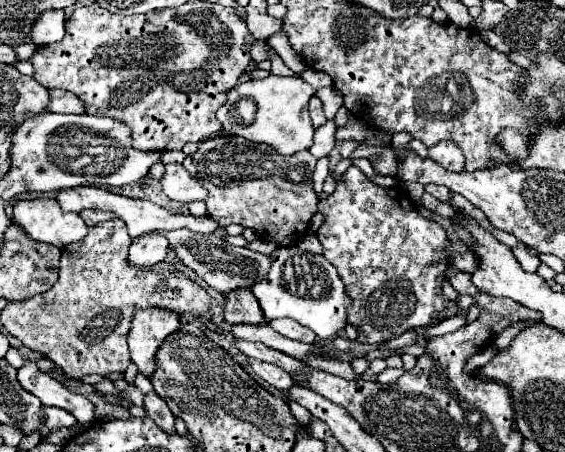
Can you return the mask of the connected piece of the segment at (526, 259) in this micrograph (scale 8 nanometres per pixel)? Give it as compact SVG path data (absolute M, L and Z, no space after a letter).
M516 247L516 249L514 249L514 257L518 259L518 263L520 263L528 273L536 273L536 269L538 269L538 265L540 265L540 259L538 259L538 257L530 255L530 253L524 251L522 247Z

